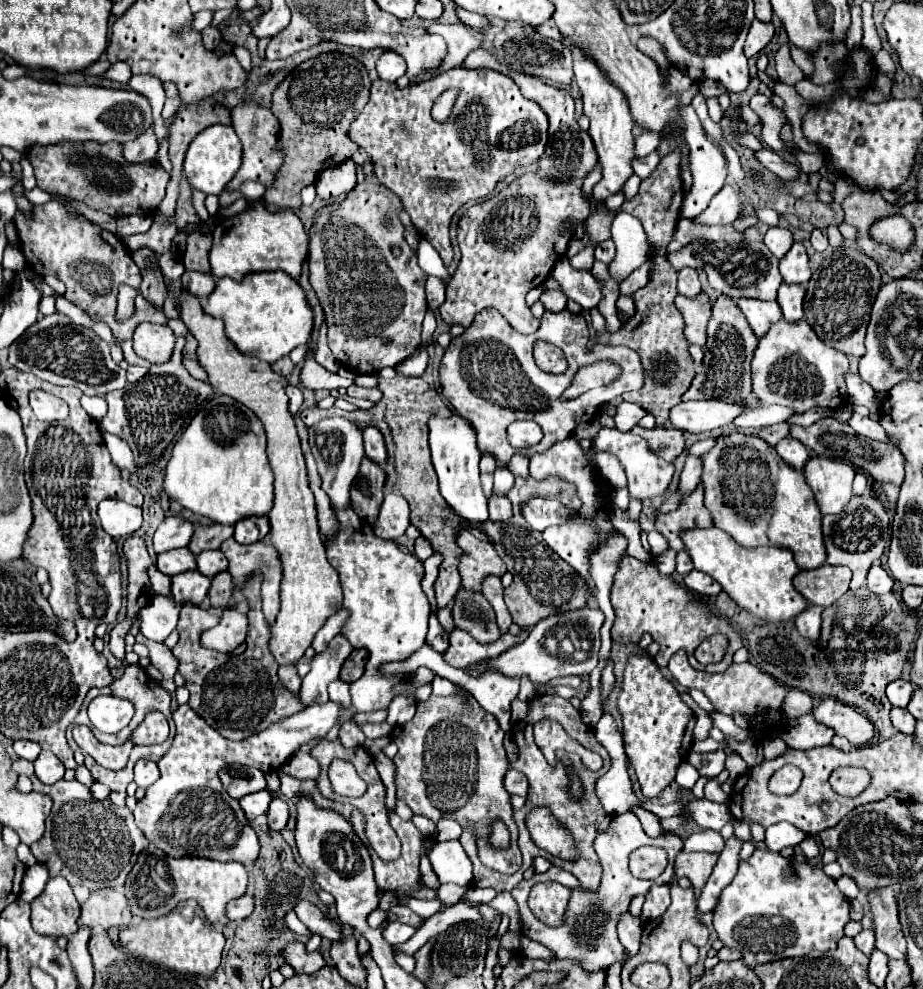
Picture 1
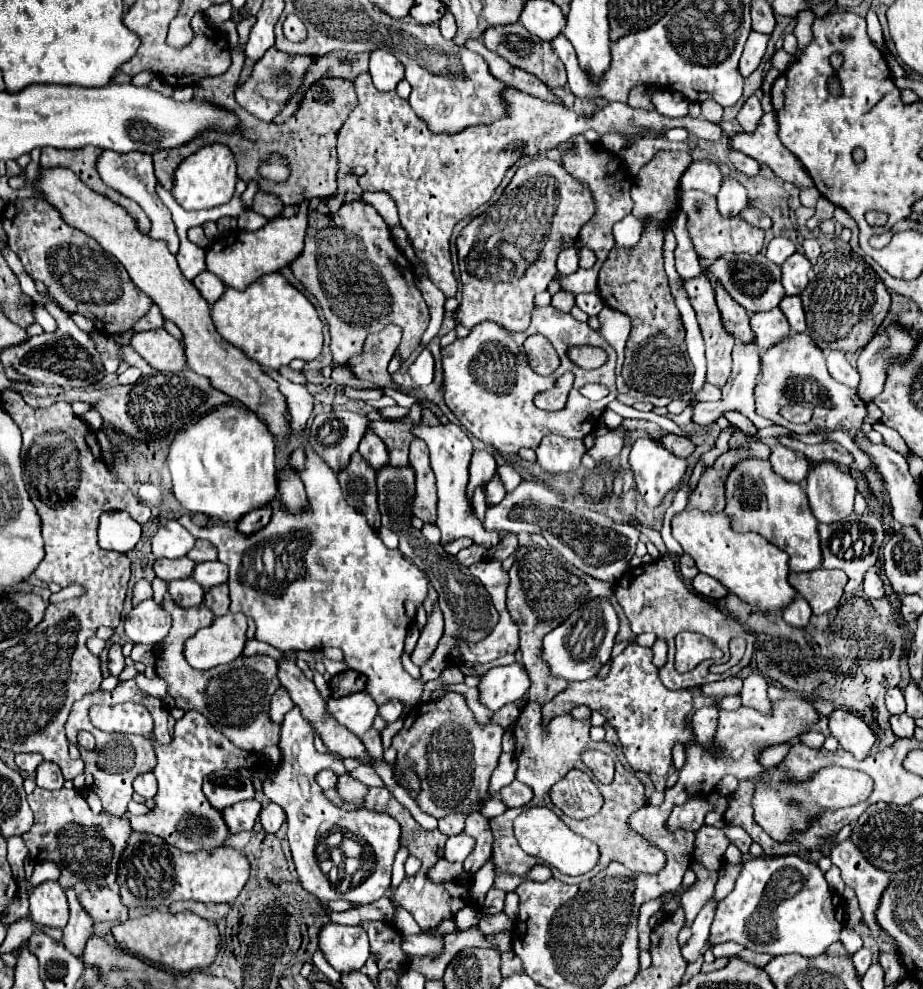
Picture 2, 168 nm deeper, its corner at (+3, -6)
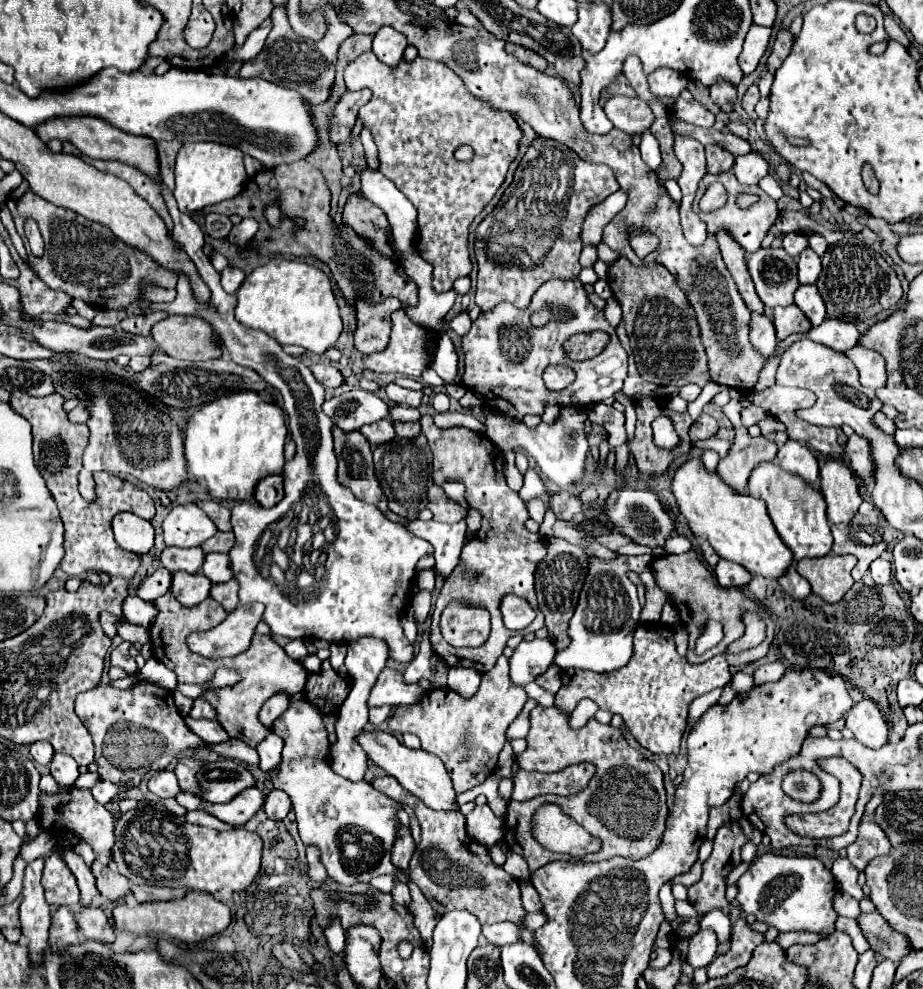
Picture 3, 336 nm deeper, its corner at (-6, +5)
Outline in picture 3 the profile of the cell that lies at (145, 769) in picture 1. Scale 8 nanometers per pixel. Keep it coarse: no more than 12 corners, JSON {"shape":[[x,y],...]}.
{"shape":[[168,769],[156,771],[148,789],[162,799],[180,791],[176,775]]}

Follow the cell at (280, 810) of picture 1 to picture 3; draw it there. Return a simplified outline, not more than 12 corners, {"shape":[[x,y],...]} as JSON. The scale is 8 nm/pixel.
{"shape":[[274,789],[262,809],[270,819],[282,821],[290,811],[290,799]]}

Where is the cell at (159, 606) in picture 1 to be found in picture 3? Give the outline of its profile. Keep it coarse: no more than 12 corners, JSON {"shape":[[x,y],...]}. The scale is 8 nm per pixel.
{"shape":[[140,597],[124,601],[124,617],[150,629],[158,609],[154,601]]}

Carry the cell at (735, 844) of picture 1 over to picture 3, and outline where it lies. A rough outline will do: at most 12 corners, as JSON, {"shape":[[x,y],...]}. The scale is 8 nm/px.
{"shape":[[700,929],[690,937],[686,961],[698,969],[716,955],[716,933]]}

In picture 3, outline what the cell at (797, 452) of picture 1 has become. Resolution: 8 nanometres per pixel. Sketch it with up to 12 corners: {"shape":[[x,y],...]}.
{"shape":[[788,439],[778,449],[784,471],[818,479],[818,461],[812,451]]}

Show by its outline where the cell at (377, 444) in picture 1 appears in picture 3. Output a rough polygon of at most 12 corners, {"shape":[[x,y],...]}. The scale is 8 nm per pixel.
{"shape":[[390,419],[364,425],[360,433],[372,447],[396,437]]}

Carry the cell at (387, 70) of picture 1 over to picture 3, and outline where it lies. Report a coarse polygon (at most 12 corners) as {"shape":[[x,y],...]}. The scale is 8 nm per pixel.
{"shape":[[392,27],[374,35],[372,51],[388,67],[402,61],[408,41]]}

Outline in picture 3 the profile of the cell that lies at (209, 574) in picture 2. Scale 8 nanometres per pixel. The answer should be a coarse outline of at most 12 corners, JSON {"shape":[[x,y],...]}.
{"shape":[[208,553],[202,573],[212,583],[234,577],[226,553]]}

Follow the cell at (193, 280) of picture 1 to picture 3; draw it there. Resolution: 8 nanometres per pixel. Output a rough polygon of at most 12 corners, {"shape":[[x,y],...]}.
{"shape":[[232,267],[222,269],[222,287],[236,293],[244,273]]}

